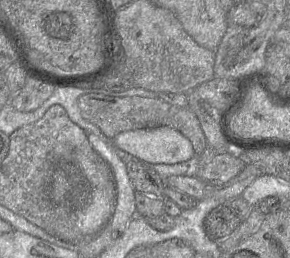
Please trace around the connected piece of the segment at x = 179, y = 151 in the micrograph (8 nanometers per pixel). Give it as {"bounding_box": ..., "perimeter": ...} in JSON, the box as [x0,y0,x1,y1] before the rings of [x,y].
{"bounding_box":[113,126,195,164],"perimeter":[[[168,126],[122,132],[113,140],[113,145],[132,157],[151,164],[177,164],[188,161],[195,155],[190,140],[176,129]]]}

